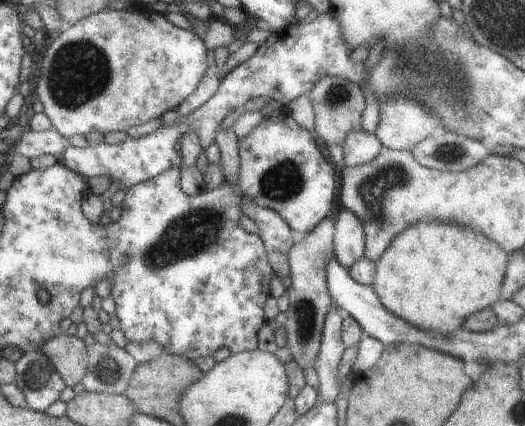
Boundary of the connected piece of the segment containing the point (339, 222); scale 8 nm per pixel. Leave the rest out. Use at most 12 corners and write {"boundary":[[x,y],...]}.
{"boundary":[[354,212],[334,220],[334,260],[343,268],[364,256],[363,225]]}

